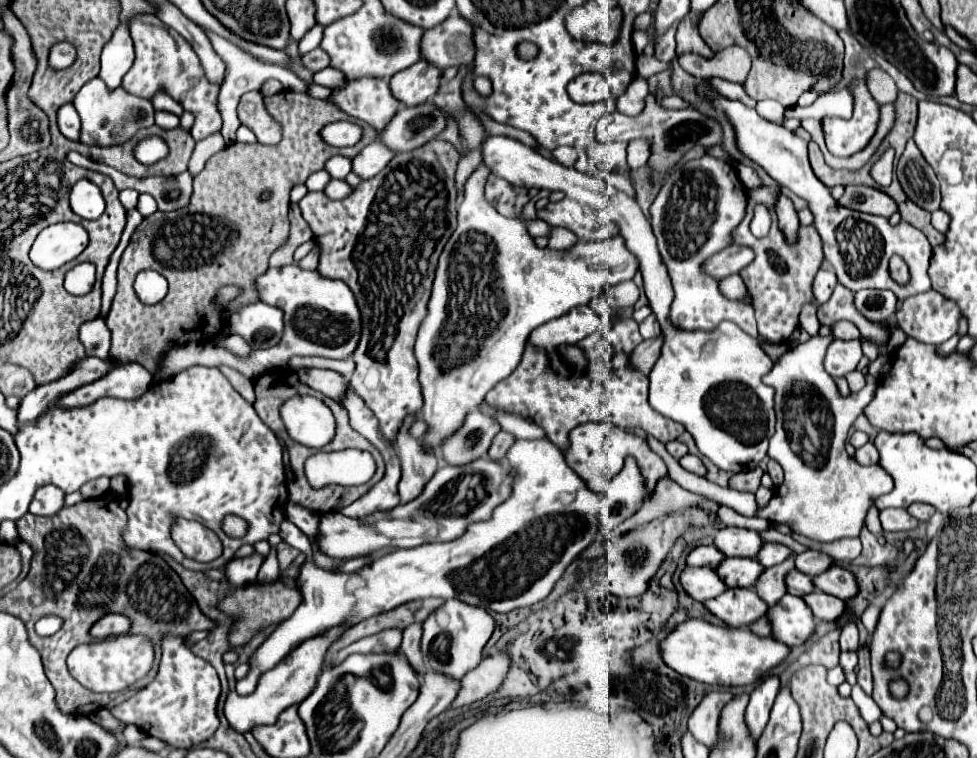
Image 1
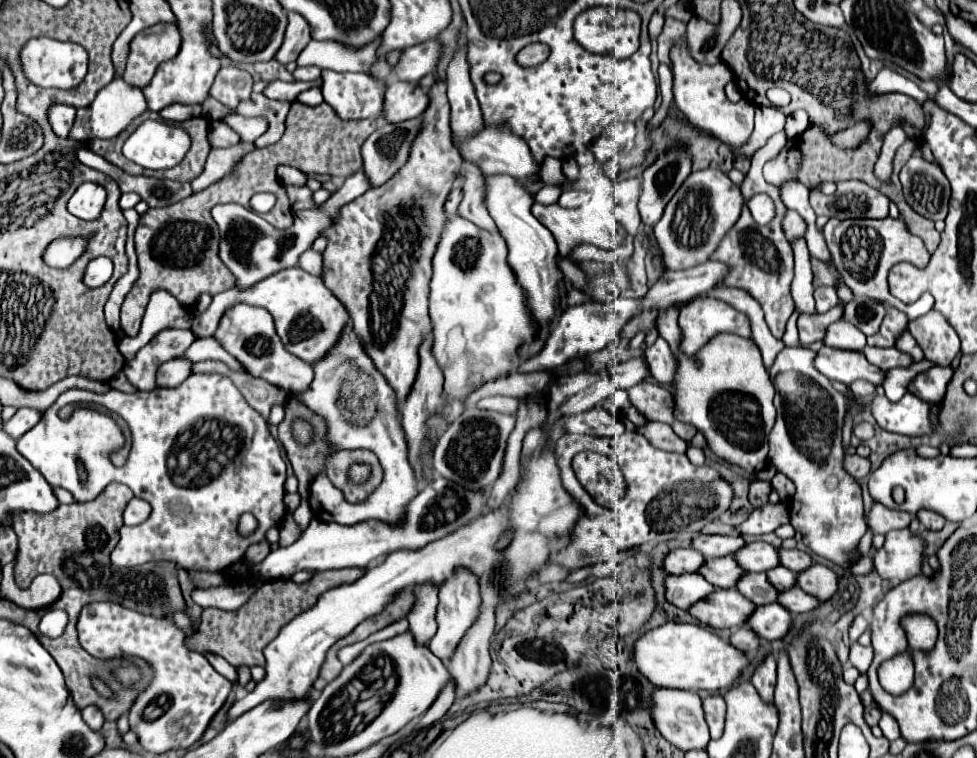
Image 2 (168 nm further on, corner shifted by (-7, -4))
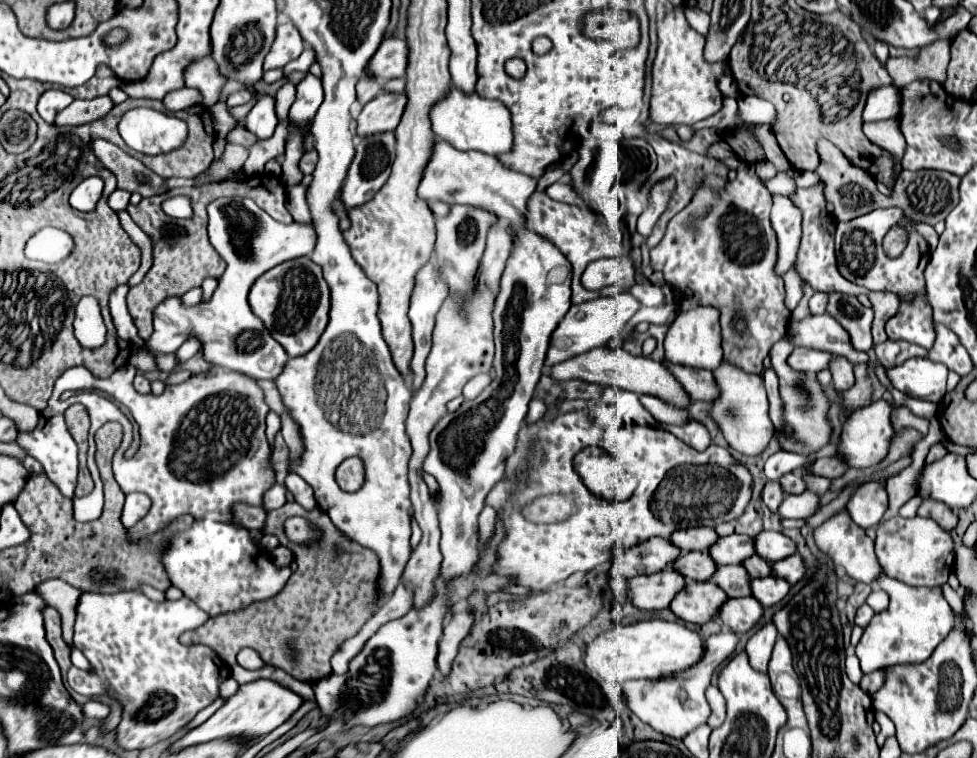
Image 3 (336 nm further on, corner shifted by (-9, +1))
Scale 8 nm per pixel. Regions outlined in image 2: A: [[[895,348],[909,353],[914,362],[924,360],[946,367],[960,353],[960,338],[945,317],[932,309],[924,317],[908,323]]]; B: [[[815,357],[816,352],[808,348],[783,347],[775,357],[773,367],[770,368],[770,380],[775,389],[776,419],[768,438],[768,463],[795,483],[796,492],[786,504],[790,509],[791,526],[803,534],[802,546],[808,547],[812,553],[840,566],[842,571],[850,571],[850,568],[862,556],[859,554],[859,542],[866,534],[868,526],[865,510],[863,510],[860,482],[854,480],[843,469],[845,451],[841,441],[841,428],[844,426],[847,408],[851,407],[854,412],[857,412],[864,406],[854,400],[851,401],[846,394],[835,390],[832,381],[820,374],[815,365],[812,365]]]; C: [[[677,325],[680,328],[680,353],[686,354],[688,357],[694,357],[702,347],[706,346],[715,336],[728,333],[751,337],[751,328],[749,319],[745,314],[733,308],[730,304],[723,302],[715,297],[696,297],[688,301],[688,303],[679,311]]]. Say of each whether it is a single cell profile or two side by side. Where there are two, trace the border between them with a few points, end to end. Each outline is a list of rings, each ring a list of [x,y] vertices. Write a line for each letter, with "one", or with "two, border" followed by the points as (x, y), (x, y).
A: two, border (908, 328), (908, 331), (918, 343), (924, 359)
B: one
C: one

